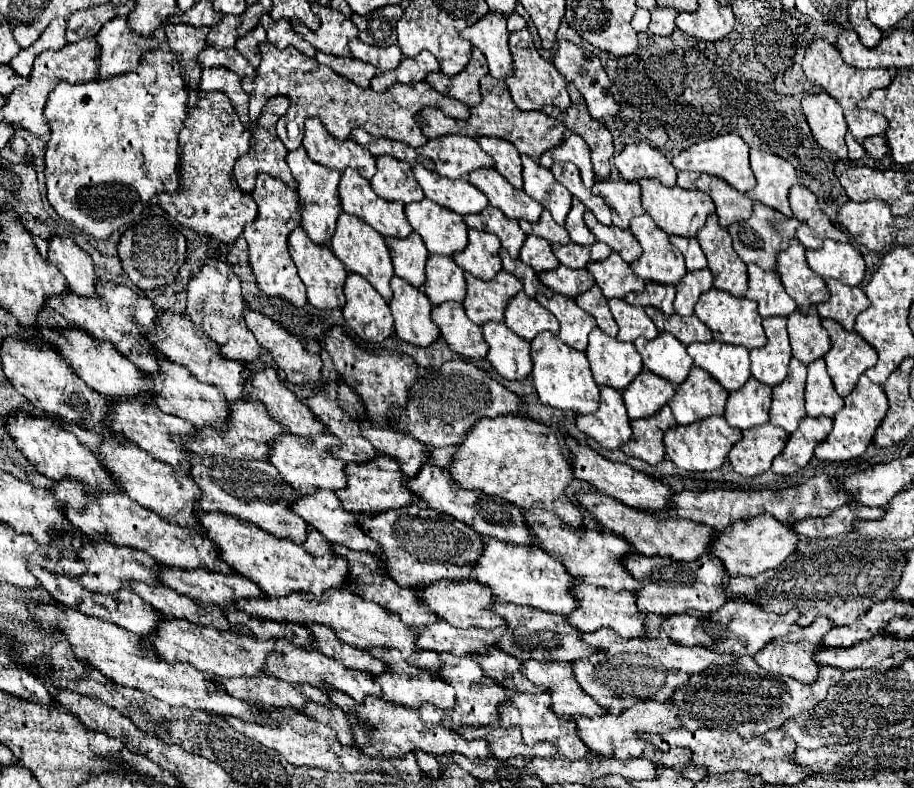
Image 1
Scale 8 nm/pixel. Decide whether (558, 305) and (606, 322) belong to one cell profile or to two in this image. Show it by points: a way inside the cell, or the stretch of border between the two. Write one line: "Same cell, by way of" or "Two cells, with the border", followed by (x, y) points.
Two cells, with the border (575, 299), (576, 304), (583, 308), (583, 311), (588, 312), (588, 314), (595, 318), (597, 327)

